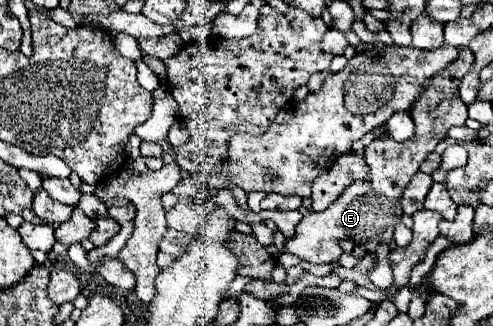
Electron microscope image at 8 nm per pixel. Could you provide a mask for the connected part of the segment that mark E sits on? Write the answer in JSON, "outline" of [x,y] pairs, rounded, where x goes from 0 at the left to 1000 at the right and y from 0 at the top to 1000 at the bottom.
{"outline":[[[951,144],[931,150],[931,175],[890,230],[870,248],[858,298],[842,310],[834,328],[834,359],[842,371],[842,420],[822,433],[822,445],[801,445],[789,420],[777,433],[761,426],[740,451],[740,506],[748,512],[744,555],[716,555],[696,580],[688,610],[667,629],[659,647],[631,647],[602,690],[602,715],[582,739],[578,770],[602,782],[627,807],[684,807],[696,764],[688,739],[716,739],[740,776],[761,776],[769,752],[789,752],[797,739],[801,690],[813,684],[817,635],[813,592],[830,567],[834,543],[850,525],[854,494],[882,457],[882,445],[907,414],[907,402],[923,383],[943,383],[947,371],[947,322],[931,298],[931,261],[939,230],[947,230],[959,206],[963,169]]]}

